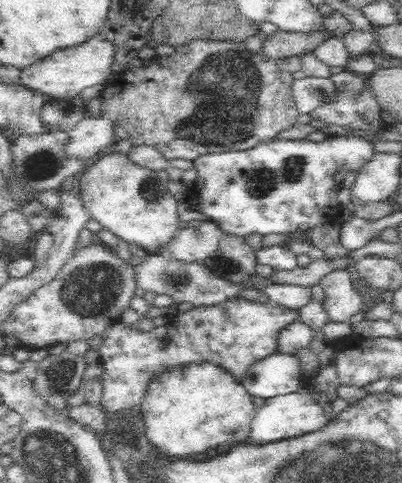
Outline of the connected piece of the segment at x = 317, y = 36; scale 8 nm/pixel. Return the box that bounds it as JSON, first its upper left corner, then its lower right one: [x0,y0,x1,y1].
[261,29,335,61]

